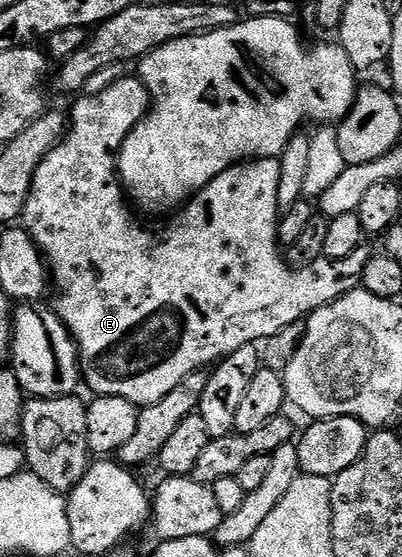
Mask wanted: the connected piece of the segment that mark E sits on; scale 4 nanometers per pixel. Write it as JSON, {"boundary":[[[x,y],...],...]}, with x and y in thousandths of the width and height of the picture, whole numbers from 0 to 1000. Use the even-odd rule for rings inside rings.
{"boundary":[[[336,135],[328,136],[308,136],[301,144],[264,153],[251,165],[224,167],[221,163],[192,178],[201,180],[182,190],[179,201],[174,199],[174,228],[162,235],[157,251],[124,268],[114,284],[104,284],[85,312],[65,355],[55,406],[80,424],[82,434],[100,447],[124,483],[124,510],[134,524],[139,517],[134,558],[147,575],[169,589],[179,612],[189,616],[189,627],[199,630],[199,673],[214,697],[219,689],[221,700],[239,711],[291,711],[313,715],[333,727],[366,729],[413,715],[413,707],[423,707],[423,700],[433,700],[433,693],[443,693],[443,686],[453,686],[473,671],[535,655],[557,641],[582,636],[582,628],[602,628],[602,621],[664,614],[726,580],[754,576],[801,549],[851,535],[866,524],[888,522],[898,515],[900,485],[910,478],[920,452],[913,443],[900,442],[881,449],[881,456],[871,456],[866,467],[799,463],[771,470],[771,478],[759,481],[719,481],[714,465],[701,458],[701,440],[692,431],[692,406],[701,377],[692,370],[697,291],[687,284],[639,284],[592,293],[580,302],[565,302],[552,312],[542,312],[542,320],[525,323],[502,343],[488,346],[435,386],[418,391],[430,391],[430,395],[413,397],[400,409],[376,409],[373,404],[336,395],[328,390],[331,375],[313,357],[313,346],[294,314],[294,282],[299,264],[313,255],[333,226],[353,221],[358,210],[368,206],[373,174],[356,144]]]}

